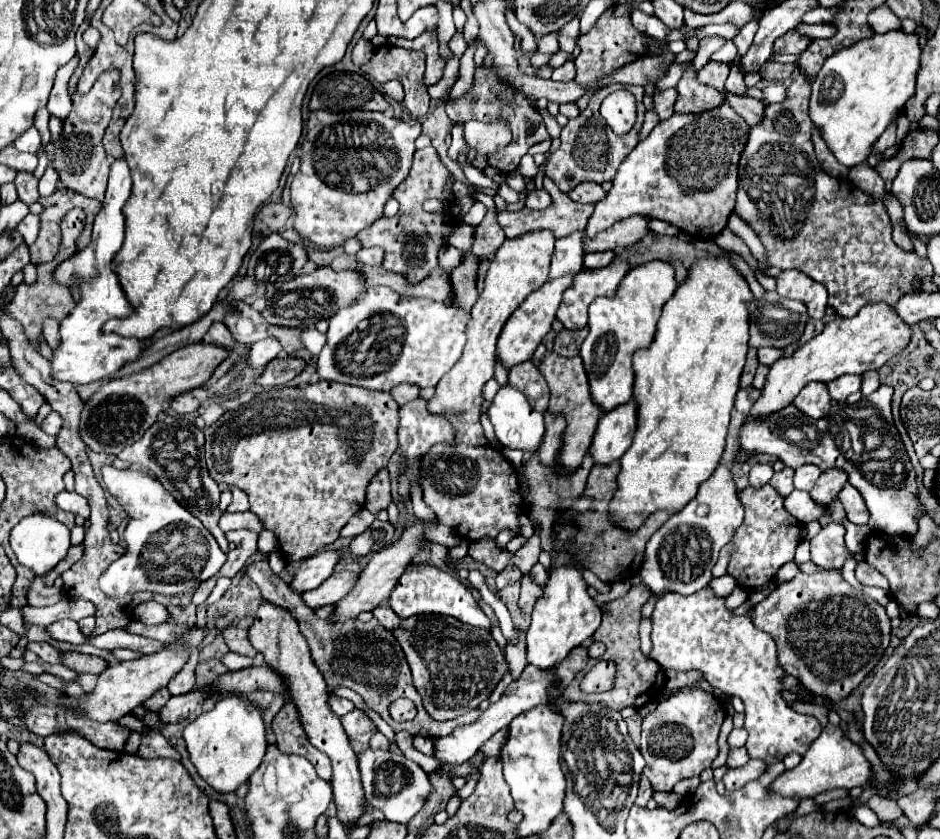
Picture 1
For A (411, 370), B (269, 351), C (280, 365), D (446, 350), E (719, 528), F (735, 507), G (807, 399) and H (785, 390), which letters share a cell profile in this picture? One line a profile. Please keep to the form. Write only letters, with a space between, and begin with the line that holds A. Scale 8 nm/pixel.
A D
B
C
E F
G
H

